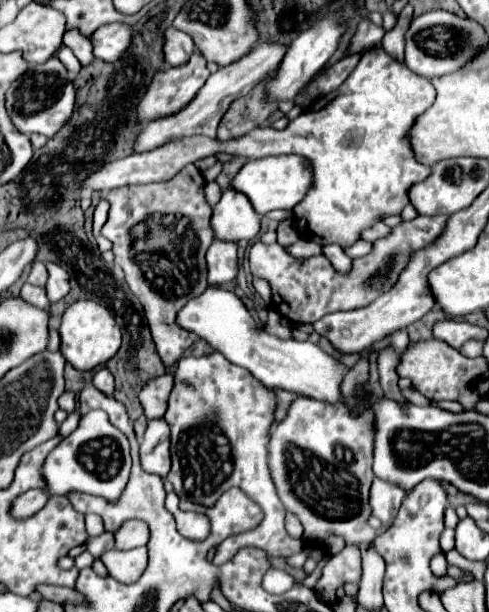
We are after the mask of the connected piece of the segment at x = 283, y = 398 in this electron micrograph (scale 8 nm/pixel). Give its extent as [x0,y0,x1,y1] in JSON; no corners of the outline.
[275,391,297,421]

